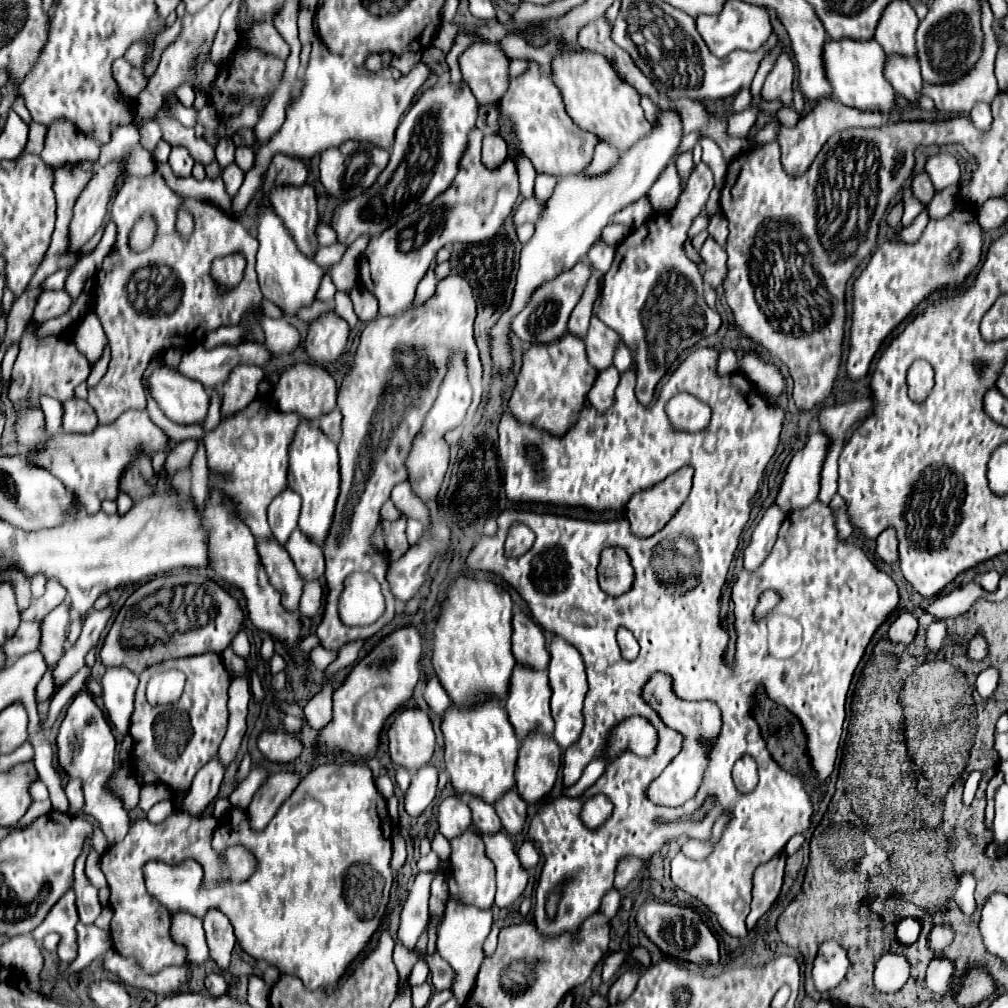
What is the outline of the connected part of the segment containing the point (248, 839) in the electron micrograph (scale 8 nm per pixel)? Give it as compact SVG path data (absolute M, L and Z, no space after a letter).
M363 762L317 766L281 804L275 818L263 832L251 832L249 820L243 816L243 822L237 826L235 834L237 844L249 848L257 860L257 870L249 880L219 882L211 888L205 888L203 867L193 859L175 866L165 862L147 862L143 868L147 892L165 908L169 908L169 912L187 910L201 918L207 908L219 908L229 916L239 946L255 960L265 960L269 966L275 966L279 974L299 978L309 990L335 984L381 928L393 886L393 826L387 814L385 798L379 796L371 780L369 766Z

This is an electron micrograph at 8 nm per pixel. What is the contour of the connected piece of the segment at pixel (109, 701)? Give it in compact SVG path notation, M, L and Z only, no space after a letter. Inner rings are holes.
M107 668L101 680L103 702L109 720L113 722L119 734L127 734L127 724L133 712L137 684L139 684L139 676L127 668Z

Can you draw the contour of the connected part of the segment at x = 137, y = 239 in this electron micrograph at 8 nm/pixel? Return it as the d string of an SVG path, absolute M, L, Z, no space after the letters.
M143 216L143 218L135 224L135 228L133 228L133 232L131 232L131 246L133 246L135 250L145 250L145 248L151 244L153 234L155 234L155 224L153 224L153 220L151 220L149 216Z

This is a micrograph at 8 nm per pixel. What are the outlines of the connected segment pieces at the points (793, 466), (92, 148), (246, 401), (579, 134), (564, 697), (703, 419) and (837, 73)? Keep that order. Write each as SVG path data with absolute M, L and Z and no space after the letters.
M821 432L813 434L807 444L791 458L779 494L777 504L787 514L791 508L805 508L813 504L819 494L819 468L827 450L827 438Z
M59 118L47 126L45 148L41 158L45 164L65 164L77 160L97 160L99 156L99 140L95 136L87 136L89 132L81 132L71 120Z
M237 366L223 386L221 414L233 416L245 410L257 398L261 380L265 380L261 366Z
M527 60L527 70L509 82L507 92L499 100L501 120L511 126L511 140L507 140L509 160L515 162L517 154L523 154L531 160L533 168L551 176L567 176L581 172L591 160L593 150L603 140L593 136L573 124L567 116L561 94L553 86L551 78L541 72L535 60Z
M553 636L551 644L549 644L549 654L551 654L549 682L551 682L551 690L553 690L551 714L553 714L553 720L555 720L553 738L561 746L561 750L565 750L579 738L579 732L583 728L583 714L581 714L581 710L583 710L585 692L587 692L587 676L585 676L585 666L583 666L583 660L579 656L579 650L575 650L563 638Z
M687 393L672 397L665 411L673 430L679 432L699 432L711 419L709 406Z
M827 38L825 46L823 46L823 68L825 68L825 76L827 82L831 86L831 90L835 92L833 96L845 104L845 106L857 106L857 108L879 108L883 112L889 112L895 100L895 92L891 88L891 84L885 80L883 76L883 60L885 60L885 52L883 48L875 42L875 40L853 40L853 38L841 38L841 40L833 40Z

